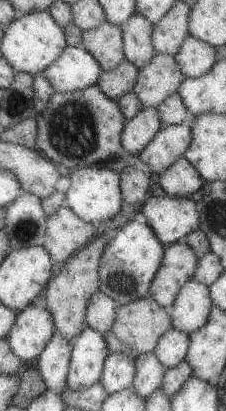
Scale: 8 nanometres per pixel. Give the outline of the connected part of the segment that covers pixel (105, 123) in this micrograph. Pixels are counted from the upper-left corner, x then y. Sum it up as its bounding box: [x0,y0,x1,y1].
[34,85,125,170]

